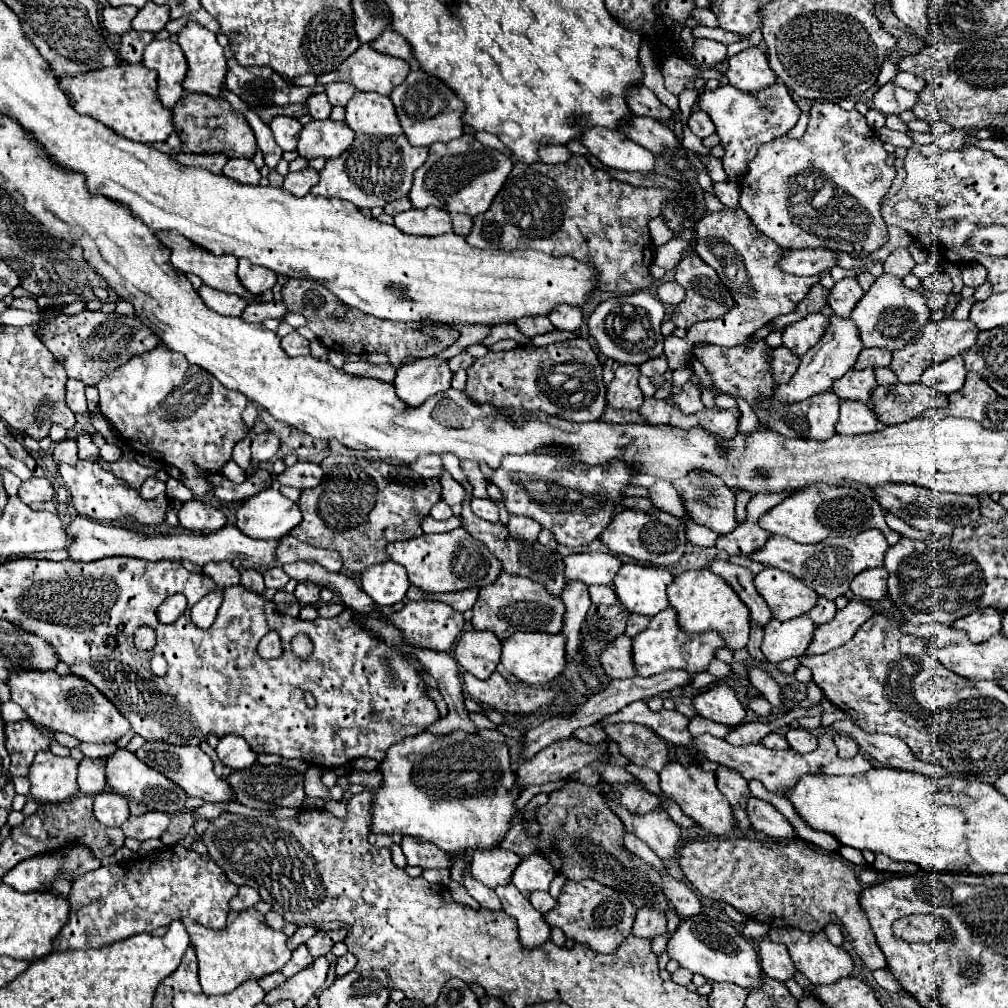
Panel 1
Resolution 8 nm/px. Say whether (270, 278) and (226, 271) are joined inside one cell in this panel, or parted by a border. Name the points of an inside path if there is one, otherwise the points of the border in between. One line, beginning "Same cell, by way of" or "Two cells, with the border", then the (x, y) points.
Two cells, with the border (239, 260), (237, 266), (237, 276), (240, 278), (242, 285), (250, 293), (253, 293), (254, 295), (258, 296)

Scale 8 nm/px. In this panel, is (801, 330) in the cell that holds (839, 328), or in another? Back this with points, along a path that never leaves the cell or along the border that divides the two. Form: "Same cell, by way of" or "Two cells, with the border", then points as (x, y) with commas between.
Two cells, with the border (800, 357), (804, 356), (824, 336), (824, 333), (826, 332), (826, 329), (829, 325), (828, 313)

